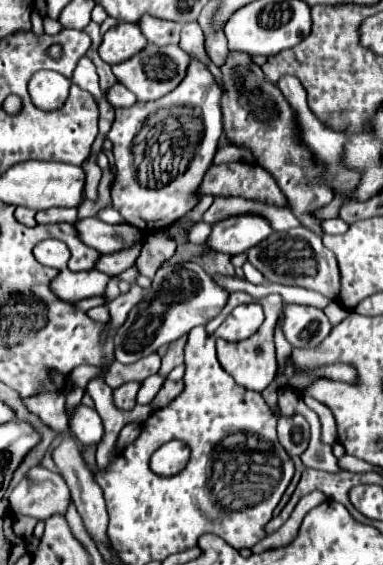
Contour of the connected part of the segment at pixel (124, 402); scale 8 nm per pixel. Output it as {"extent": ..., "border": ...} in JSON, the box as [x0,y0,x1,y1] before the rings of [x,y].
{"extent":[114,382,140,410],"border":[[[128,382],[122,384],[120,388],[114,390],[114,406],[120,410],[132,410],[136,406],[136,392],[140,384],[138,382]]]}

